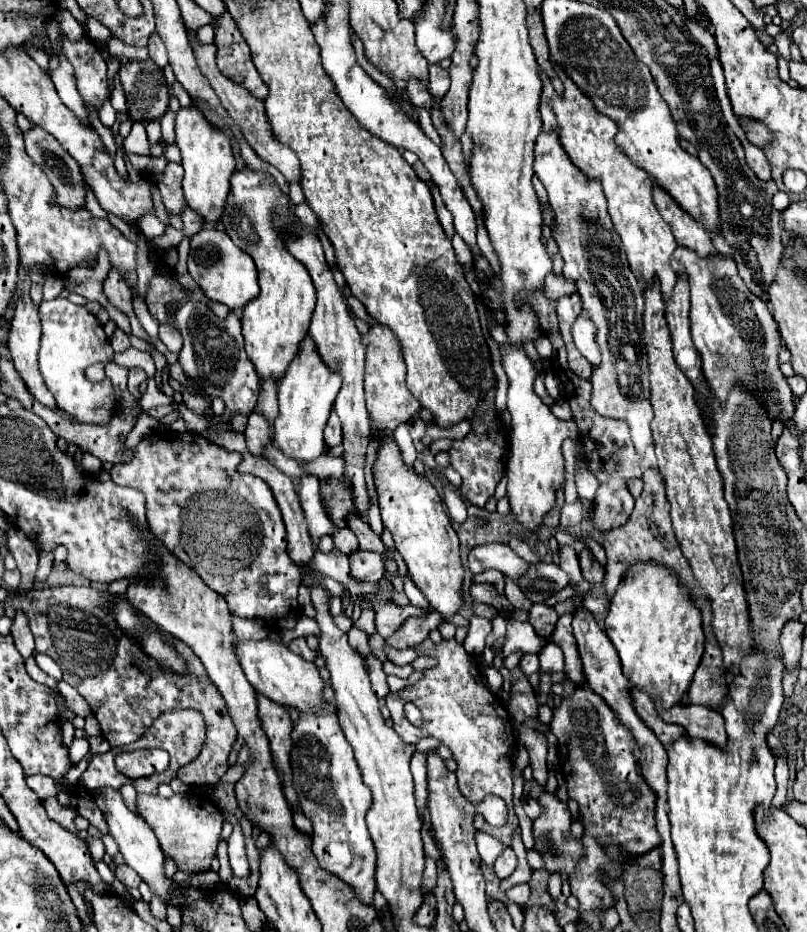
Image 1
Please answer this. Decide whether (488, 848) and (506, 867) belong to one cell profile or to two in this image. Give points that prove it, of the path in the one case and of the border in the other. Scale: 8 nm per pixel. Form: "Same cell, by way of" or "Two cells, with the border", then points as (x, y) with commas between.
Two cells, with the border (492, 866), (495, 863), (495, 860), (501, 855), (501, 852), (503, 852), (503, 850), (506, 847)

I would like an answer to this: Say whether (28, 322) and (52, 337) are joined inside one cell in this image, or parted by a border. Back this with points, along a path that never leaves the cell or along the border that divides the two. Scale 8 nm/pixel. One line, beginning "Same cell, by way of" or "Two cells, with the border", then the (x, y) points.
Two cells, with the border (39, 307), (42, 334), (38, 353), (38, 365), (43, 375), (43, 380), (55, 399), (57, 409)

